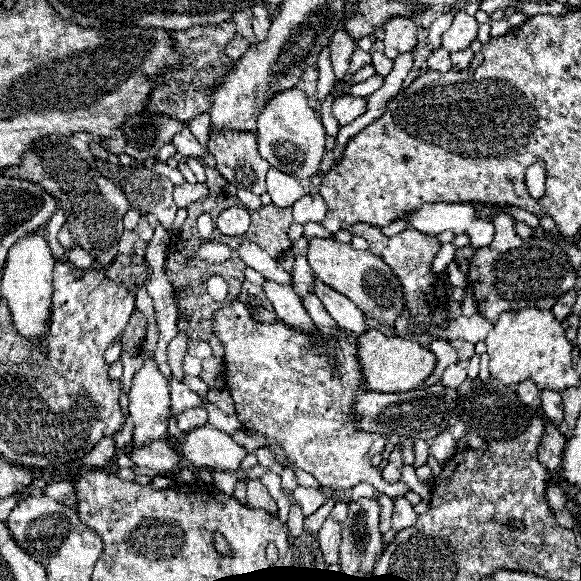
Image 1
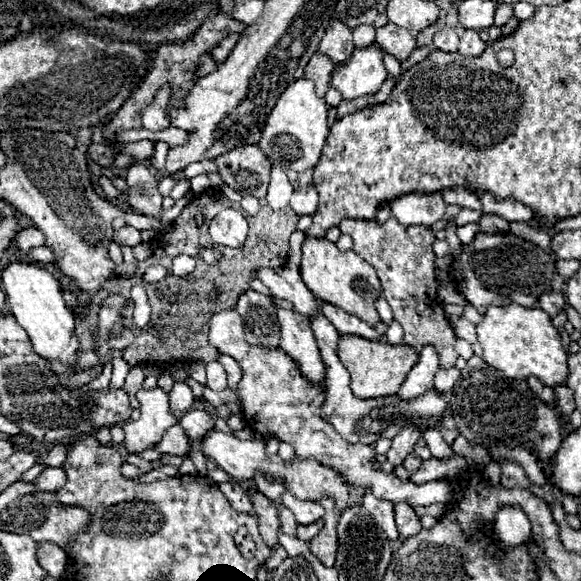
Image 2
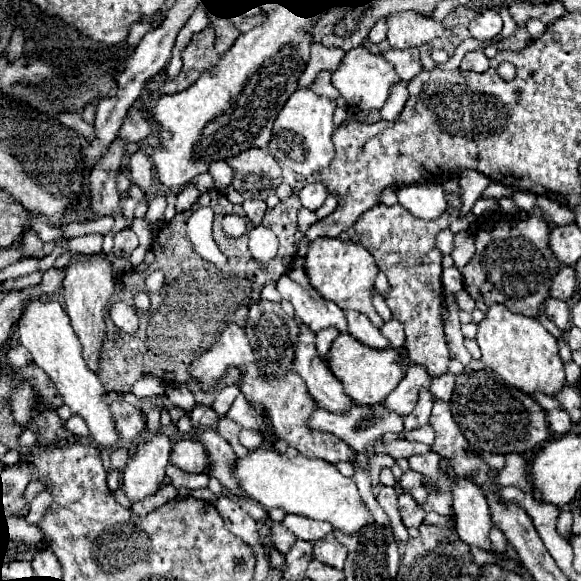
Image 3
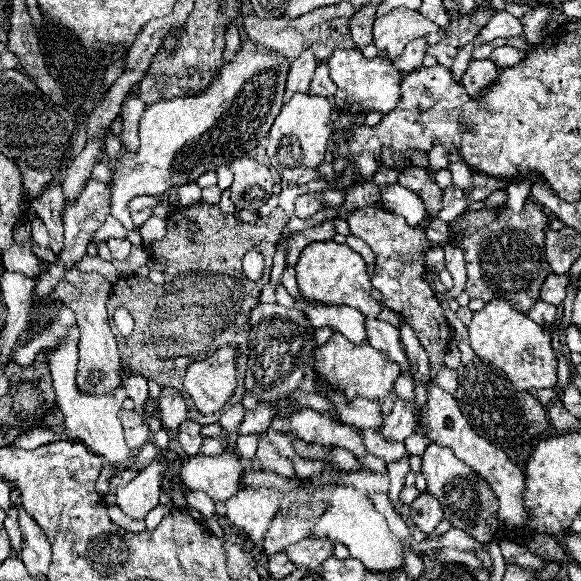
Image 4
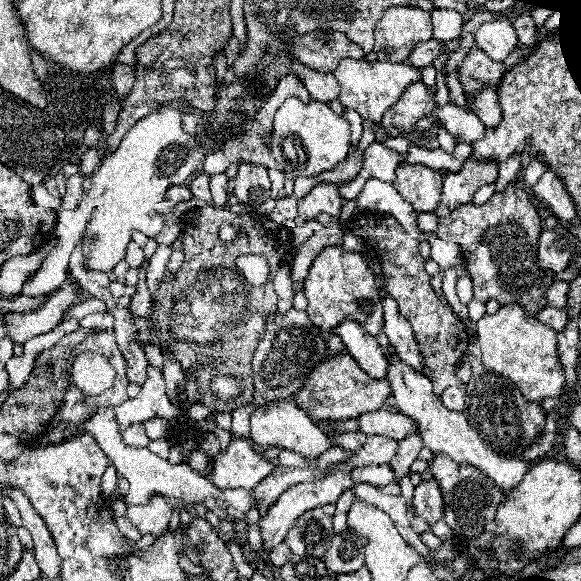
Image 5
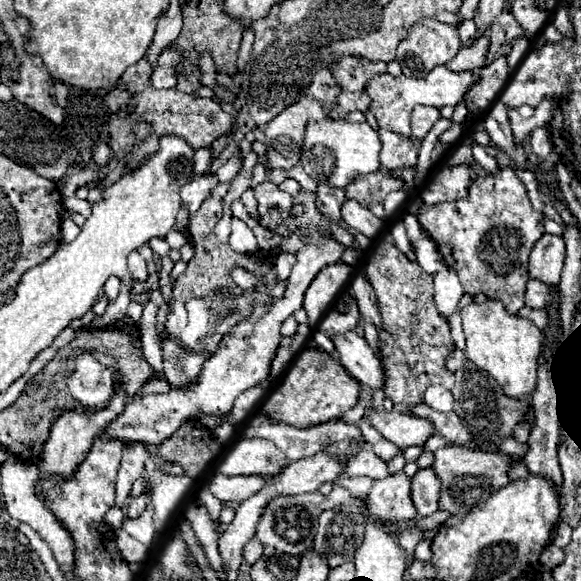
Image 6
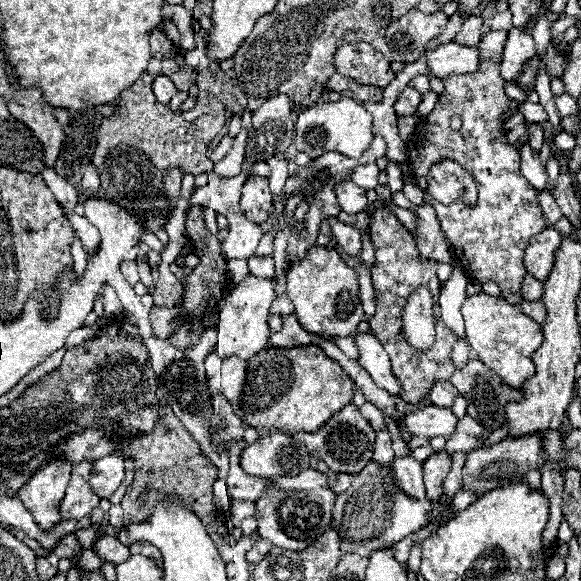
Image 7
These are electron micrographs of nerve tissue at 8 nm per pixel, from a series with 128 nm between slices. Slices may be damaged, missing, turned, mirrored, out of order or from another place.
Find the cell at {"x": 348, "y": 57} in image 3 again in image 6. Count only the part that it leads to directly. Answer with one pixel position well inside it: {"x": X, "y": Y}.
{"x": 394, "y": 99}

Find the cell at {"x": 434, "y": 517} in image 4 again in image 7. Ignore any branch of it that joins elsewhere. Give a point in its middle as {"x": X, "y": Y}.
{"x": 437, "y": 466}

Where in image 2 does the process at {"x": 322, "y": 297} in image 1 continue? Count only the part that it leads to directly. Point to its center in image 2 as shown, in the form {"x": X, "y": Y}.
{"x": 346, "y": 324}

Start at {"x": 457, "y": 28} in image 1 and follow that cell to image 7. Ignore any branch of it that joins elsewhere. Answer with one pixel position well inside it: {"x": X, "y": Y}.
{"x": 520, "y": 48}

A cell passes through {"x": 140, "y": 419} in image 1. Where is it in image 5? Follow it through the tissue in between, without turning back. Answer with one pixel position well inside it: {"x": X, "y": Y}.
{"x": 153, "y": 520}

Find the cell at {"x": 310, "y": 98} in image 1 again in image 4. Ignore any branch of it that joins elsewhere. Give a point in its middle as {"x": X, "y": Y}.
{"x": 321, "y": 84}

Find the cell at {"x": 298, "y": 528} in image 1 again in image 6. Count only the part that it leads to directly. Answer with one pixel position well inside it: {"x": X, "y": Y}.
{"x": 254, "y": 550}

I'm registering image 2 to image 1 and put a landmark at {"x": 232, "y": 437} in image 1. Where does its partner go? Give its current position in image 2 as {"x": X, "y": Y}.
{"x": 229, "y": 431}

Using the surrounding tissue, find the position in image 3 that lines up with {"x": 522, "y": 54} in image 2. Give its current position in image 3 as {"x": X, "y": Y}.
{"x": 523, "y": 63}

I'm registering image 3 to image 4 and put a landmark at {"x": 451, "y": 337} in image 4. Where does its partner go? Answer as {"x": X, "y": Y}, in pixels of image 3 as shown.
{"x": 453, "y": 347}

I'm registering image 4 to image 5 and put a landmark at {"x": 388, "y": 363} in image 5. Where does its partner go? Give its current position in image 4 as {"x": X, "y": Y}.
{"x": 383, "y": 348}

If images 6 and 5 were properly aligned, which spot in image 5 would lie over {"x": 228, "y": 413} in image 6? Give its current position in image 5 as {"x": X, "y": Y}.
{"x": 220, "y": 402}

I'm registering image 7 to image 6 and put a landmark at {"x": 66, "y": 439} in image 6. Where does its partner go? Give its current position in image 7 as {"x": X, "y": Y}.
{"x": 57, "y": 446}

